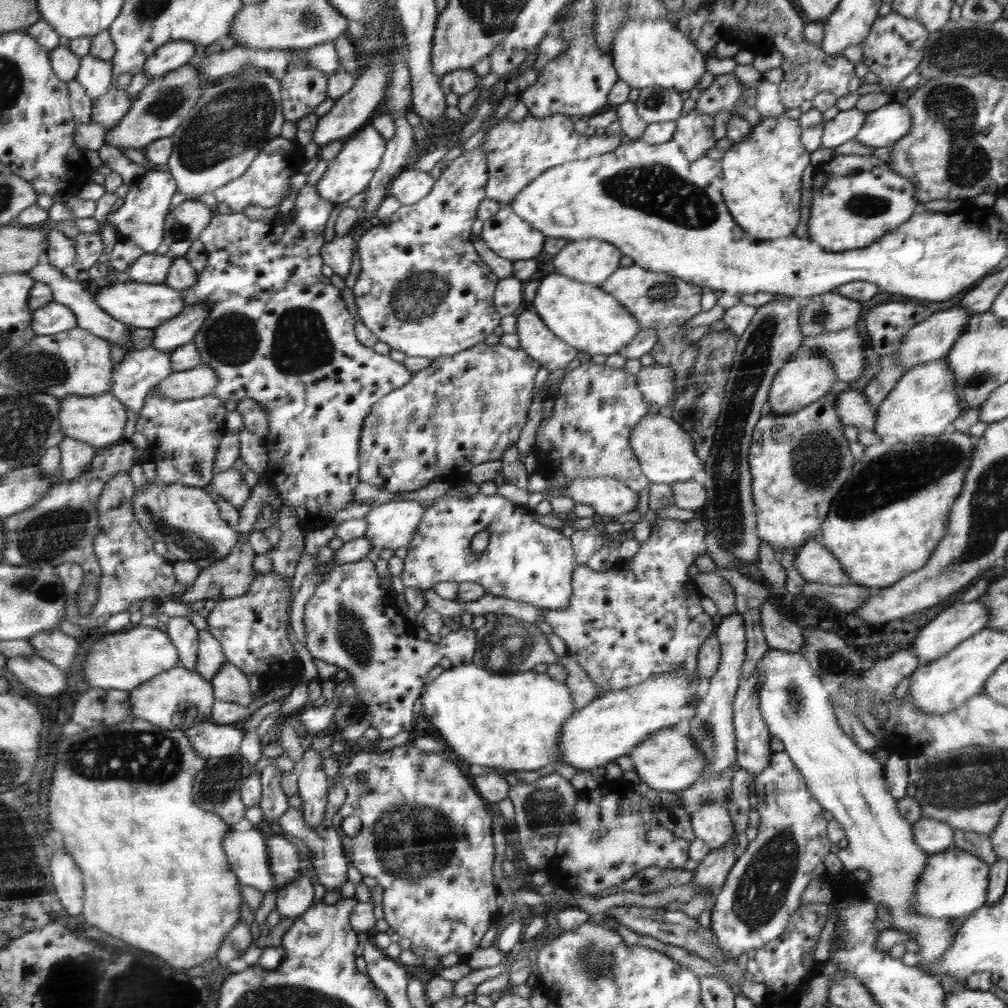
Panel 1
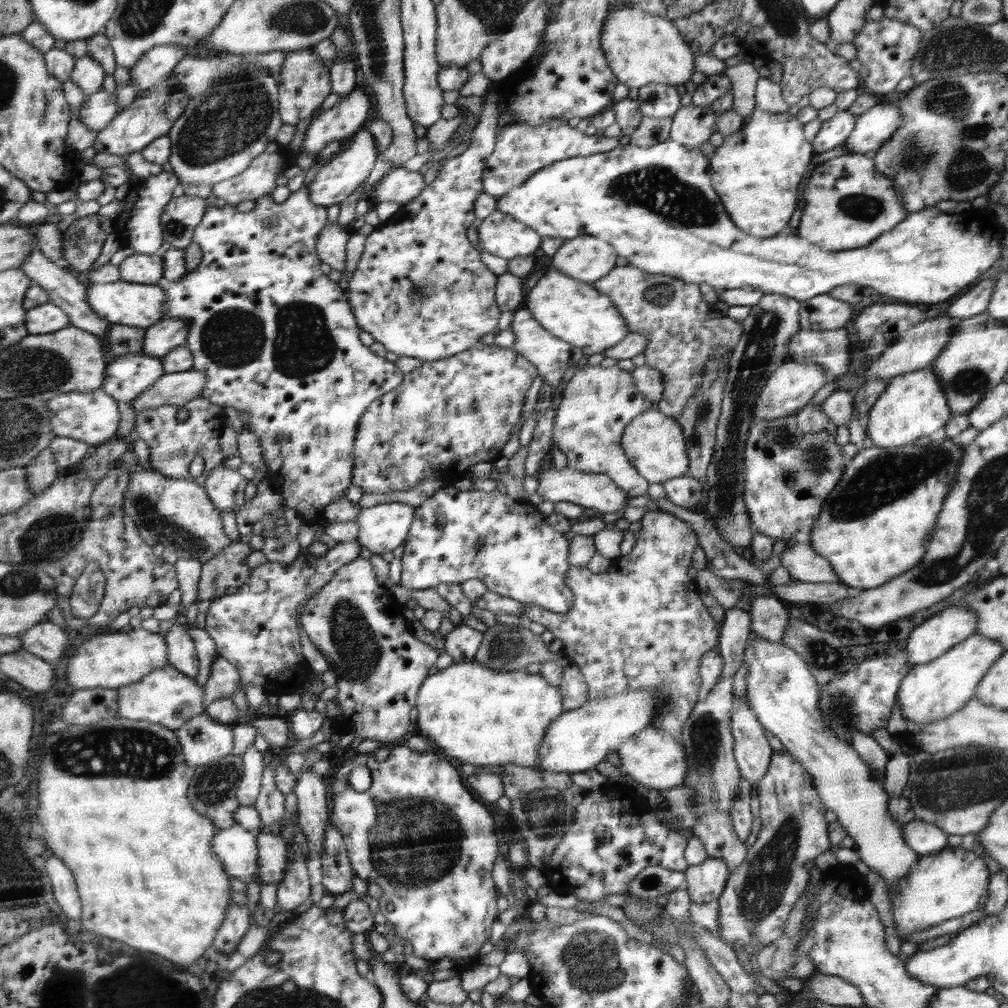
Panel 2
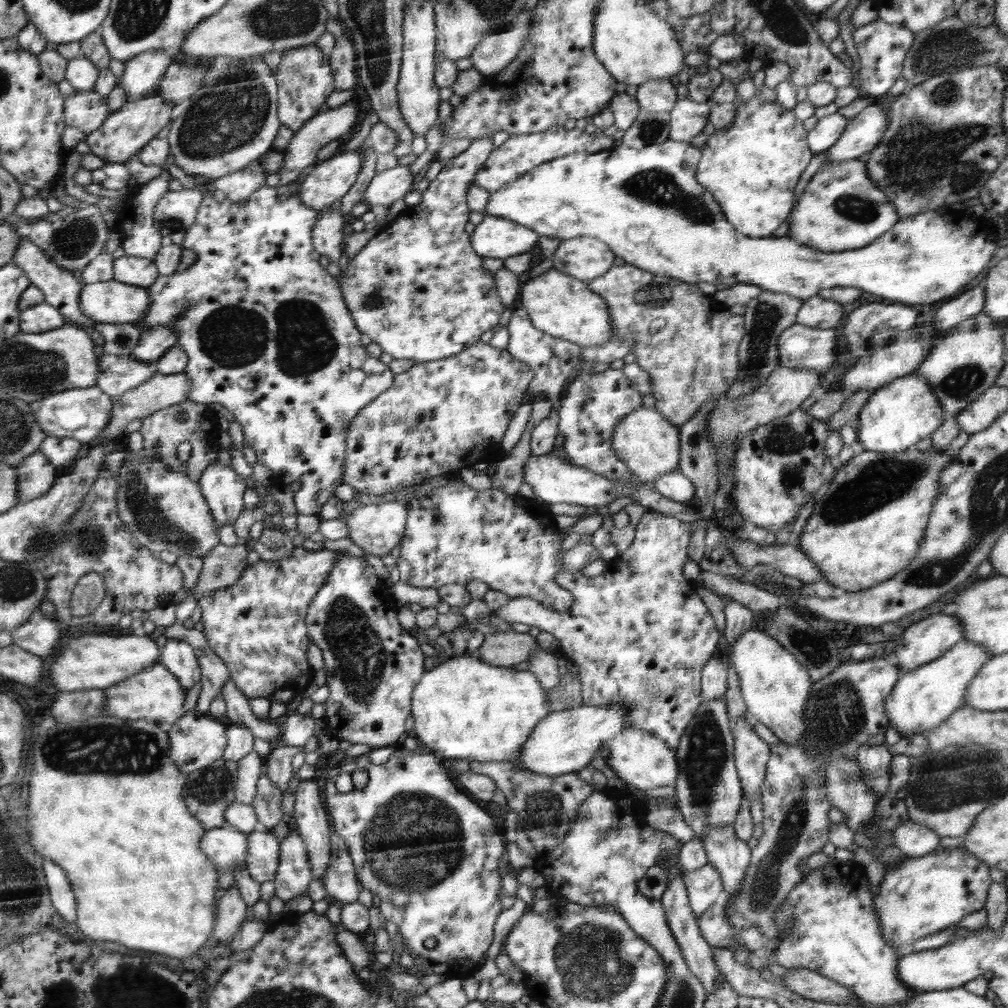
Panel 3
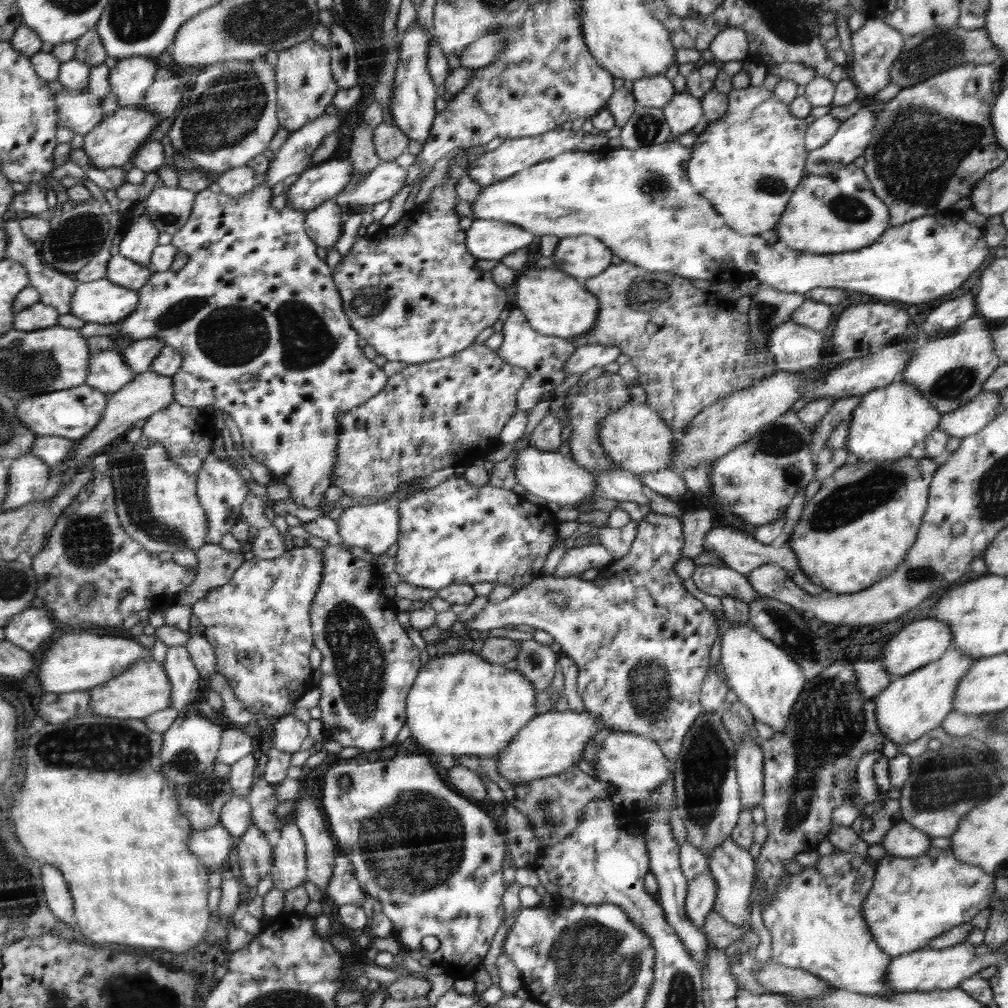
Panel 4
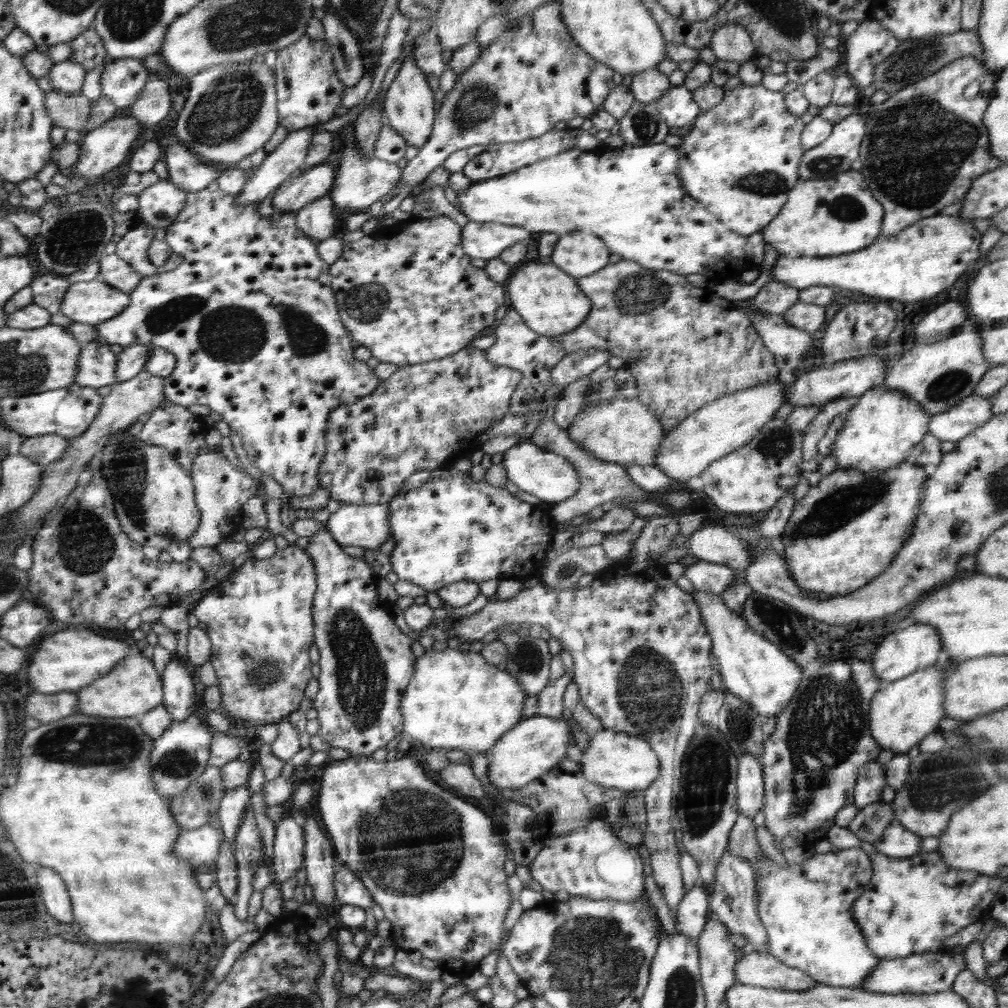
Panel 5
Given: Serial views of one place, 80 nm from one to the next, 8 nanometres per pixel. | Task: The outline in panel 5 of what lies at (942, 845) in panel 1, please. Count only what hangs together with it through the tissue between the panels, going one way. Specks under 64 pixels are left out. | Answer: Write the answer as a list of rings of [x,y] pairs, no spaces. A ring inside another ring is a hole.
[[[892,822],[884,829],[883,835],[868,848],[892,858],[906,858],[922,851],[921,842],[920,835],[906,830],[898,822]]]

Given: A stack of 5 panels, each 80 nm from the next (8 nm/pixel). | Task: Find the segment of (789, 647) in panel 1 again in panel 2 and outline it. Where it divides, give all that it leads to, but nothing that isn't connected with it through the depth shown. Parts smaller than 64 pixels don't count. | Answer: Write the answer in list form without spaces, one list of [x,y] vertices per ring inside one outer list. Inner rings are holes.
[[[776,596],[752,597],[749,602],[751,630],[763,639],[783,644],[783,634],[790,624],[785,603]]]

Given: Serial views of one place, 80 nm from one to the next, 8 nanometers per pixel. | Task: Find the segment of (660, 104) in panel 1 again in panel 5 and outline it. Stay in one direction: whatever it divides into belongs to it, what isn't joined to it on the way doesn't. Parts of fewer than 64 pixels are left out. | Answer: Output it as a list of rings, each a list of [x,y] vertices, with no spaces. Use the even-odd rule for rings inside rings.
[[[656,69],[634,74],[629,88],[636,101],[650,104],[660,99],[671,86],[669,77]]]

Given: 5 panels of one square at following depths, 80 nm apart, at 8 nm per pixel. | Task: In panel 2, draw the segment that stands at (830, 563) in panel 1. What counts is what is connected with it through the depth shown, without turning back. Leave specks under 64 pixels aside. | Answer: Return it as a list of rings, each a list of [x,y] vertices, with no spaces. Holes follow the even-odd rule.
[[[800,530],[796,532],[792,540],[796,540],[791,548],[787,548],[783,551],[782,558],[780,558],[780,564],[789,570],[789,574],[792,579],[802,582],[837,582],[837,576],[834,574],[832,565],[824,557],[820,557],[818,553],[814,552],[812,545],[810,544],[810,532],[809,530]]]

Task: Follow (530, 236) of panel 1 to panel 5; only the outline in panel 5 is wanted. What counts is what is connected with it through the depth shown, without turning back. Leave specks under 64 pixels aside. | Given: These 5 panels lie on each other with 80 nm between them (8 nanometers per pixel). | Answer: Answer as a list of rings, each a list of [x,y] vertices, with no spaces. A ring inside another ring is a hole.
[[[472,222],[463,227],[462,247],[471,258],[490,260],[516,244],[527,242],[531,231],[498,222]]]

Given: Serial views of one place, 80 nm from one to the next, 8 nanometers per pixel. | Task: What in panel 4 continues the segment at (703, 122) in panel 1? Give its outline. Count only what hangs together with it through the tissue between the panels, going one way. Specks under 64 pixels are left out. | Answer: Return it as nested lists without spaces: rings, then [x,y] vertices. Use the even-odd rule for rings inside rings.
[[[687,91],[673,93],[663,113],[670,127],[671,139],[692,132],[691,129],[695,124],[703,119],[700,99],[690,95]]]

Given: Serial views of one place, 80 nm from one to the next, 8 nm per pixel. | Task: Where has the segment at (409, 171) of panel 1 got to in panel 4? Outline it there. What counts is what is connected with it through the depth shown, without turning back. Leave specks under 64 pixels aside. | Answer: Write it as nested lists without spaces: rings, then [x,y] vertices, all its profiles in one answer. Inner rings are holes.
[[[380,161],[367,177],[360,180],[355,169],[343,192],[333,201],[341,207],[363,208],[367,204],[378,204],[392,199],[392,196],[402,188],[404,180],[406,168],[402,168],[396,161]]]

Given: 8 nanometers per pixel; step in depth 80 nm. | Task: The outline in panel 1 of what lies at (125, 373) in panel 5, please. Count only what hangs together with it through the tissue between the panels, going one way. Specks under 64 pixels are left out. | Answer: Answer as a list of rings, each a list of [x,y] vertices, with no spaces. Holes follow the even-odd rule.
[[[197,302],[184,307],[183,312],[170,321],[163,322],[153,329],[151,346],[156,350],[168,350],[194,342],[202,324],[210,316],[211,306]]]

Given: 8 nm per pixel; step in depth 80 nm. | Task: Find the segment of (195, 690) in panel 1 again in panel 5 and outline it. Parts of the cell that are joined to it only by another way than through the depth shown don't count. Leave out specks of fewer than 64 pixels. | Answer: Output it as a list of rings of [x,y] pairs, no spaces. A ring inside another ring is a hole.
[[[132,653],[112,672],[99,678],[86,688],[75,691],[76,712],[104,718],[137,717],[156,709],[164,701],[162,674],[154,668],[152,660],[140,653]]]

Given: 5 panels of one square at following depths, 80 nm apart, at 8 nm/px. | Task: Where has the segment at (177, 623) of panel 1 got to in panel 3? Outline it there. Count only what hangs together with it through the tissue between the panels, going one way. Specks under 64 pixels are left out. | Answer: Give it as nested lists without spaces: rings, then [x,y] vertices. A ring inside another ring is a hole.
[[[168,638],[162,649],[160,662],[182,681],[182,685],[190,690],[201,680],[201,667],[191,643],[178,638]]]

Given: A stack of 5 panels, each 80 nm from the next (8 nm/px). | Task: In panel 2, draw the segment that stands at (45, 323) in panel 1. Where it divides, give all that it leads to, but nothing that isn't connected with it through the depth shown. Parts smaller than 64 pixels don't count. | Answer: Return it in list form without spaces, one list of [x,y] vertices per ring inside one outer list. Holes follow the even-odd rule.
[[[49,300],[27,310],[25,327],[28,335],[53,333],[66,329],[70,324],[70,315]]]

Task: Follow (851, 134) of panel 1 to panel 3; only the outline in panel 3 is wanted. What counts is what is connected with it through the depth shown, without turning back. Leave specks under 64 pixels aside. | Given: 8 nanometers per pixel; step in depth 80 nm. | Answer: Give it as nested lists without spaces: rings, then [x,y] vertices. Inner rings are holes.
[[[838,112],[818,119],[816,126],[807,132],[810,151],[813,154],[819,154],[832,148],[840,140],[840,134],[844,132],[848,121],[848,118]]]

